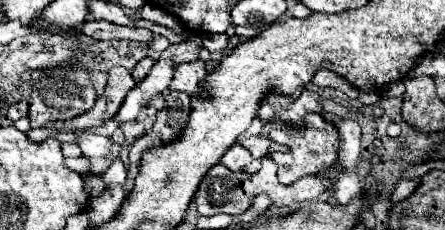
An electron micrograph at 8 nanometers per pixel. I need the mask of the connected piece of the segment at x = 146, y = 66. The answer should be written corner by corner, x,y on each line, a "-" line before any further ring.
144,58
144,60
140,60
140,62
136,64
136,68
132,70
134,80
142,80
142,78
152,70
152,66
154,66
154,60
152,60
152,58

